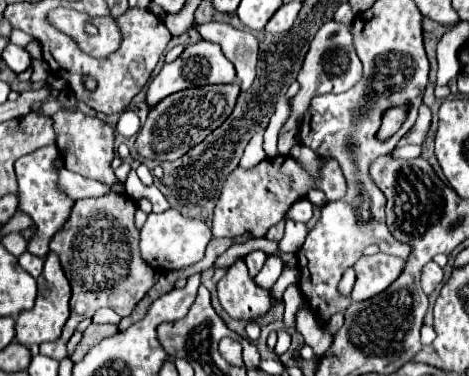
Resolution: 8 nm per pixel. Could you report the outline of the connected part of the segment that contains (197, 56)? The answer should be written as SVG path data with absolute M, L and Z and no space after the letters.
M201 40L197 44L187 46L175 62L165 64L161 68L161 72L155 76L155 80L151 82L151 86L147 90L147 102L149 102L149 106L155 106L159 100L163 100L165 96L169 96L173 92L193 88L193 86L203 86L203 84L233 84L235 78L237 78L235 66L225 58L221 46Z

